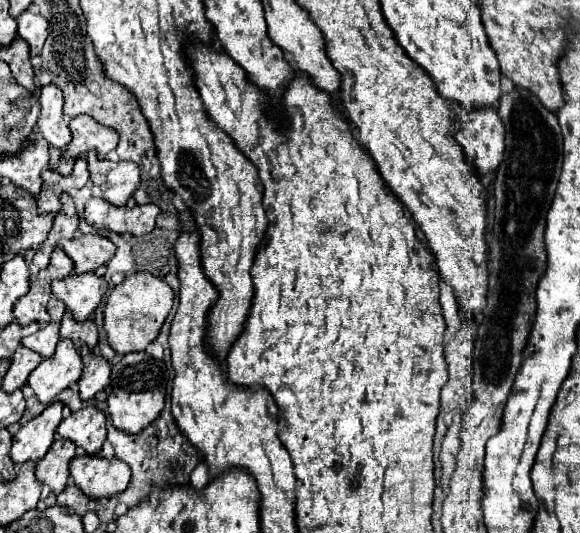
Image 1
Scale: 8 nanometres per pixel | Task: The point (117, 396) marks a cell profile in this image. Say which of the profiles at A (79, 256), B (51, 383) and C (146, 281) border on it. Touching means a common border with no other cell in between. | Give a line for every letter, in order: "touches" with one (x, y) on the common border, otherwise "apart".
A: apart
B: apart
C: touches (133, 351)

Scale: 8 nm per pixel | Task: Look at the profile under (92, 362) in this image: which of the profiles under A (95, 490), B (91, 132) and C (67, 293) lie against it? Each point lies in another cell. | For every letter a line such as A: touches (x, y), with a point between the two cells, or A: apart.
A: apart
B: apart
C: apart

